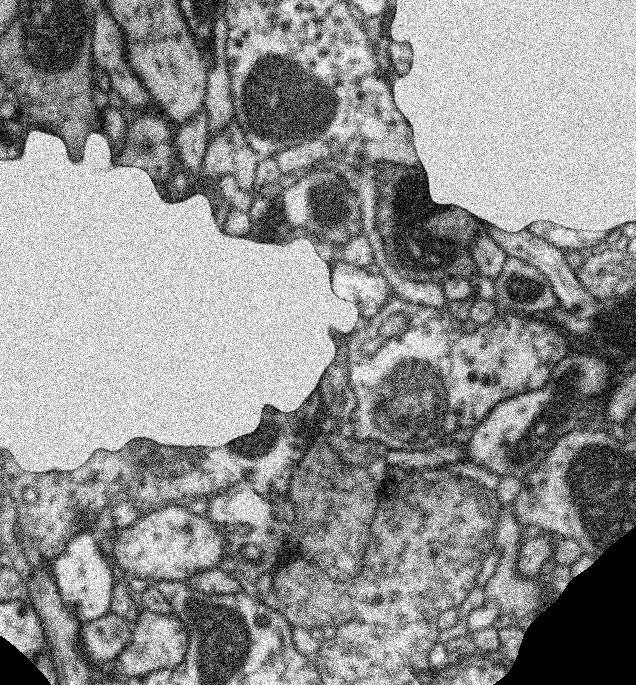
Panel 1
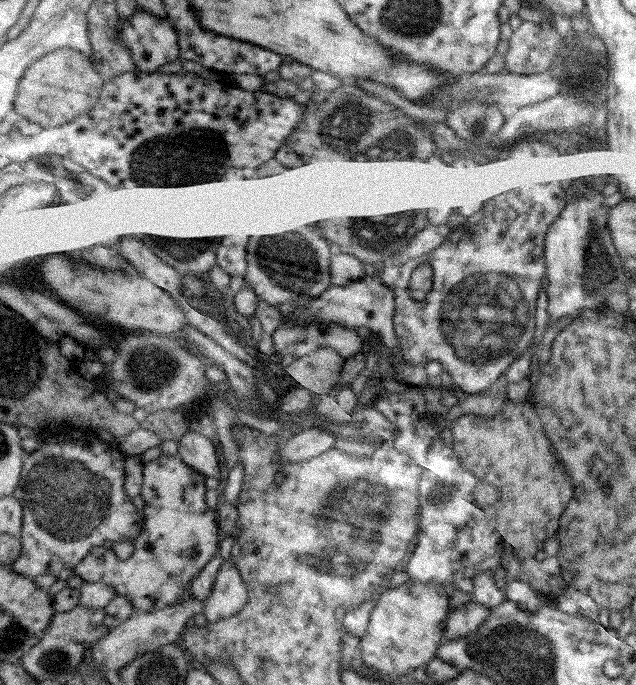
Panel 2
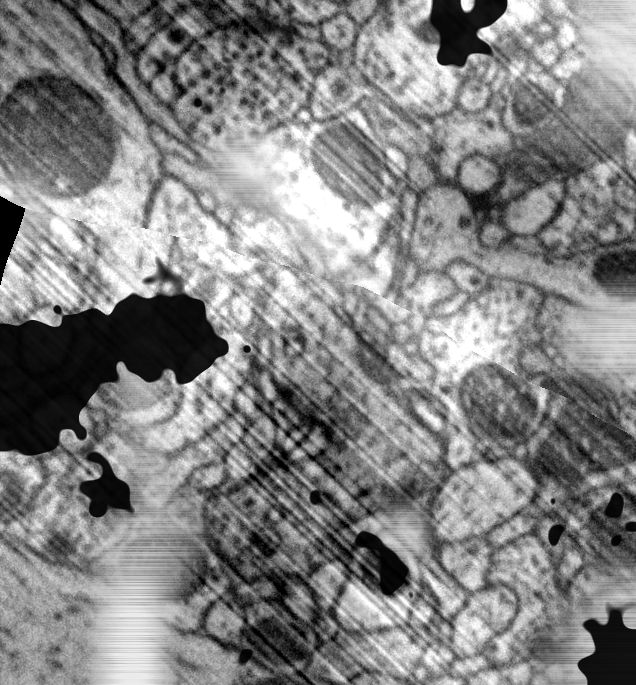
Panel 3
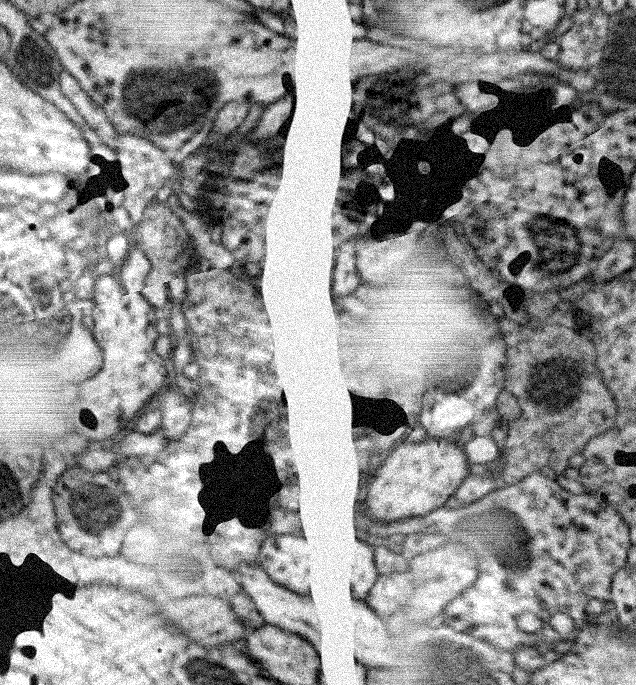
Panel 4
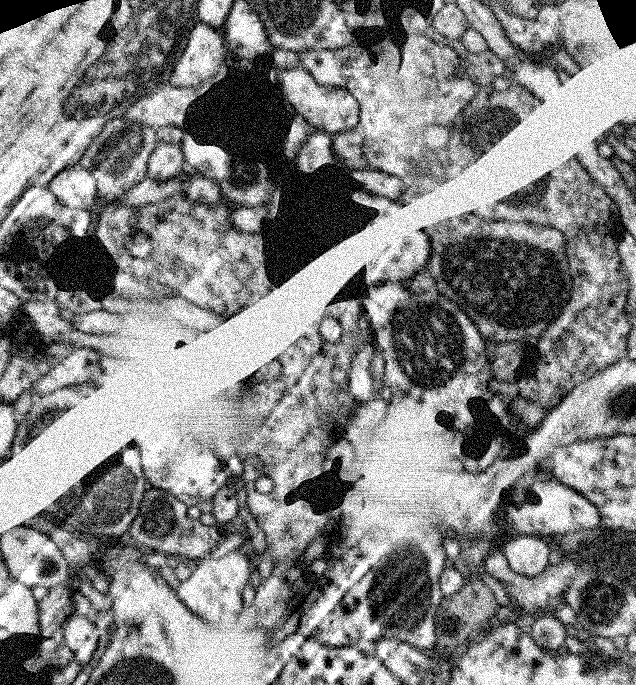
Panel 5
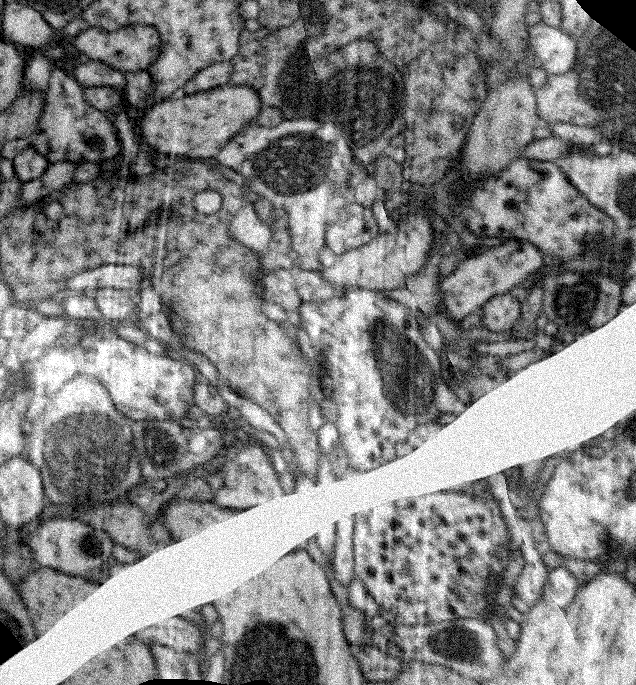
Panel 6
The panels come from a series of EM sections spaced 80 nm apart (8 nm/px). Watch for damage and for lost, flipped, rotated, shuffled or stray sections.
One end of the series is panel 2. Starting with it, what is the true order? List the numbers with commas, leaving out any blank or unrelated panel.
2, 1, 4, 6, 5, 3

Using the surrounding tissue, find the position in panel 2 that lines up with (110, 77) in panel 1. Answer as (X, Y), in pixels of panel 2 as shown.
(82, 348)

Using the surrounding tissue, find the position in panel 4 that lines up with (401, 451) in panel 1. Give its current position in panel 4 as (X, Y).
(571, 290)

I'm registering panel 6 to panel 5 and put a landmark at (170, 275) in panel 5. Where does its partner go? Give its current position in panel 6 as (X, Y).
(89, 252)

